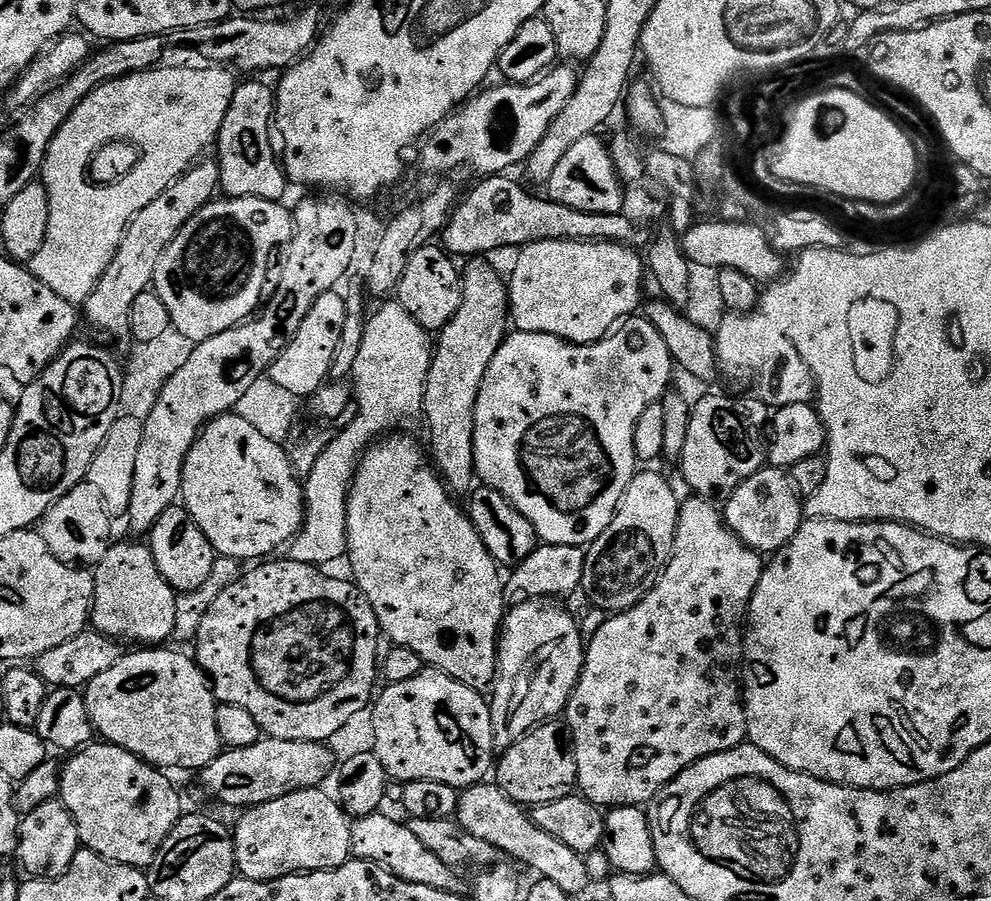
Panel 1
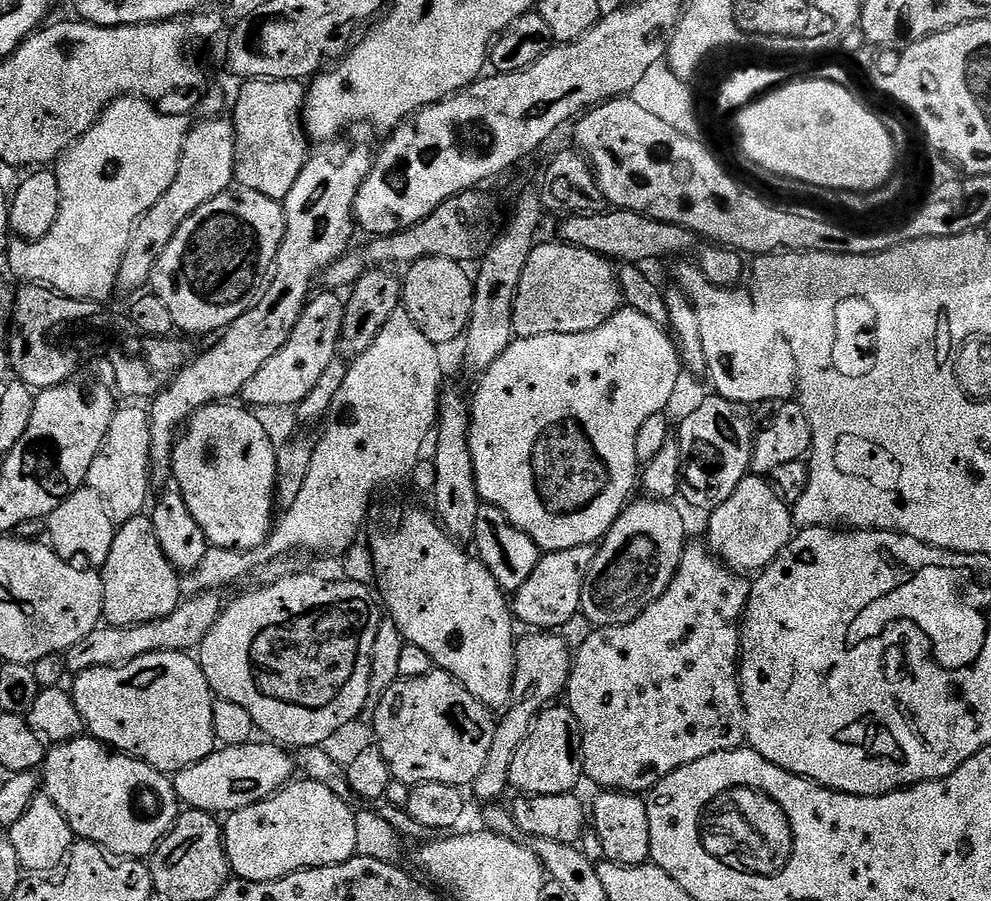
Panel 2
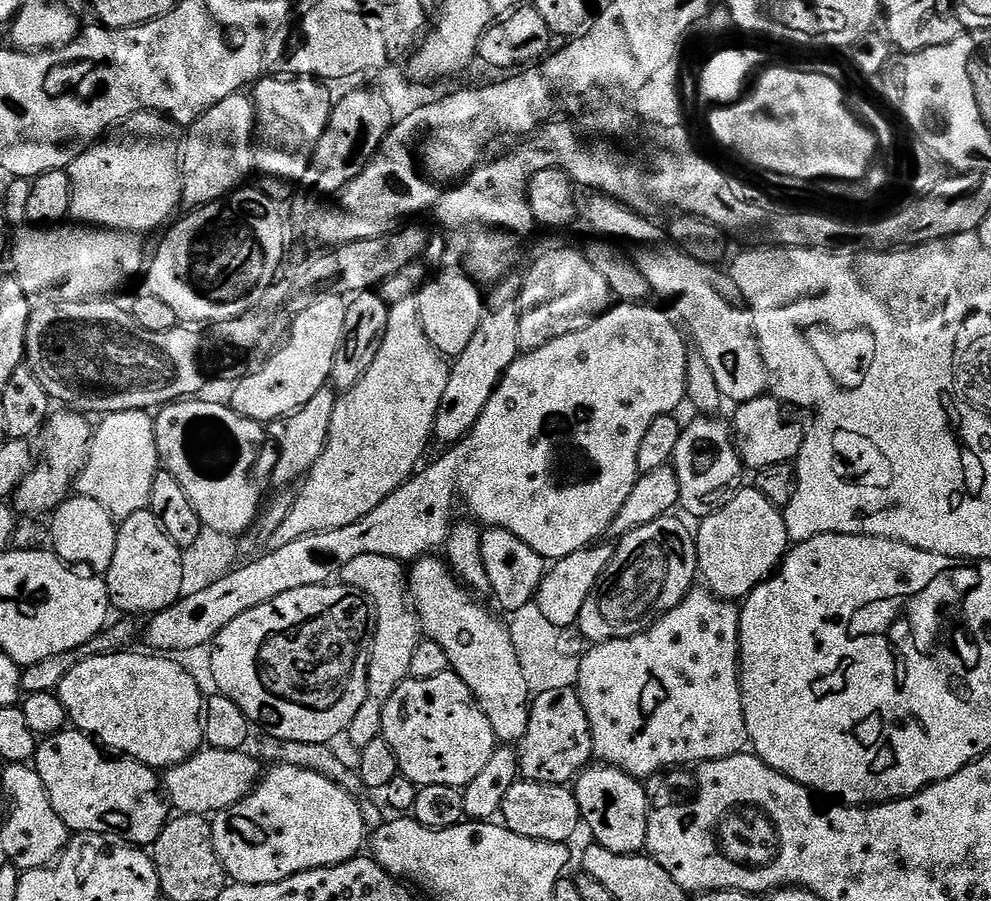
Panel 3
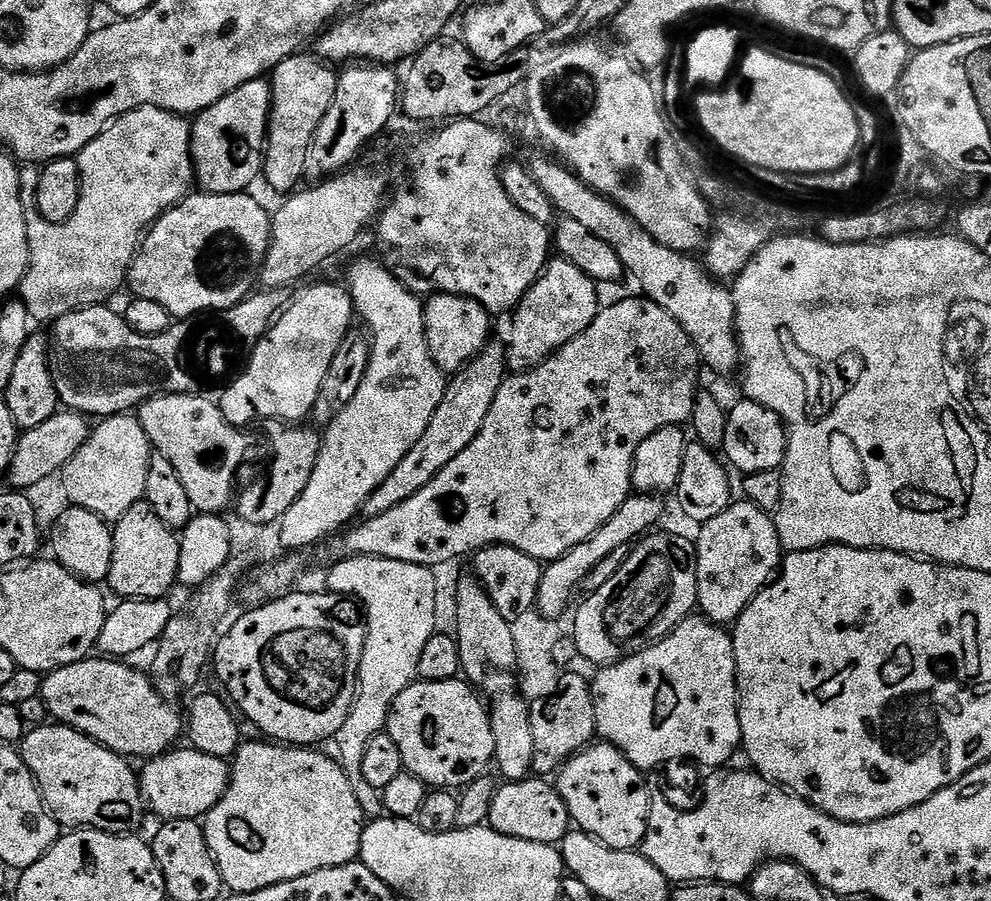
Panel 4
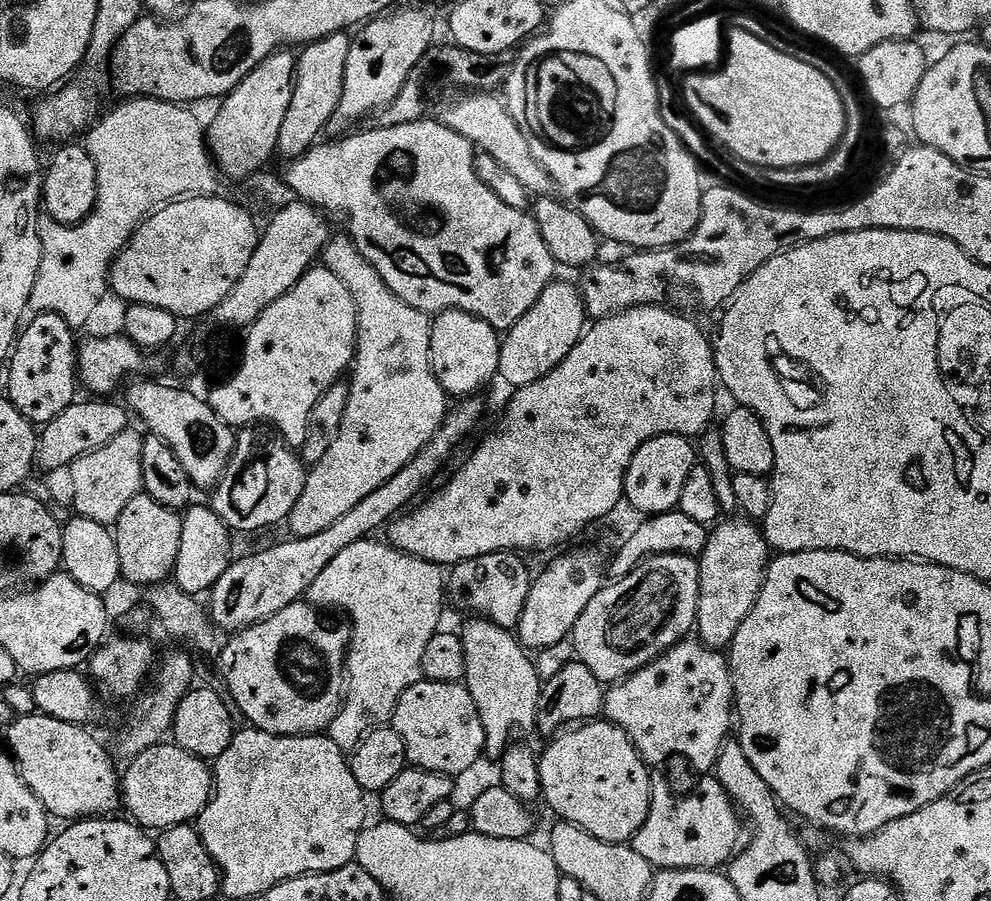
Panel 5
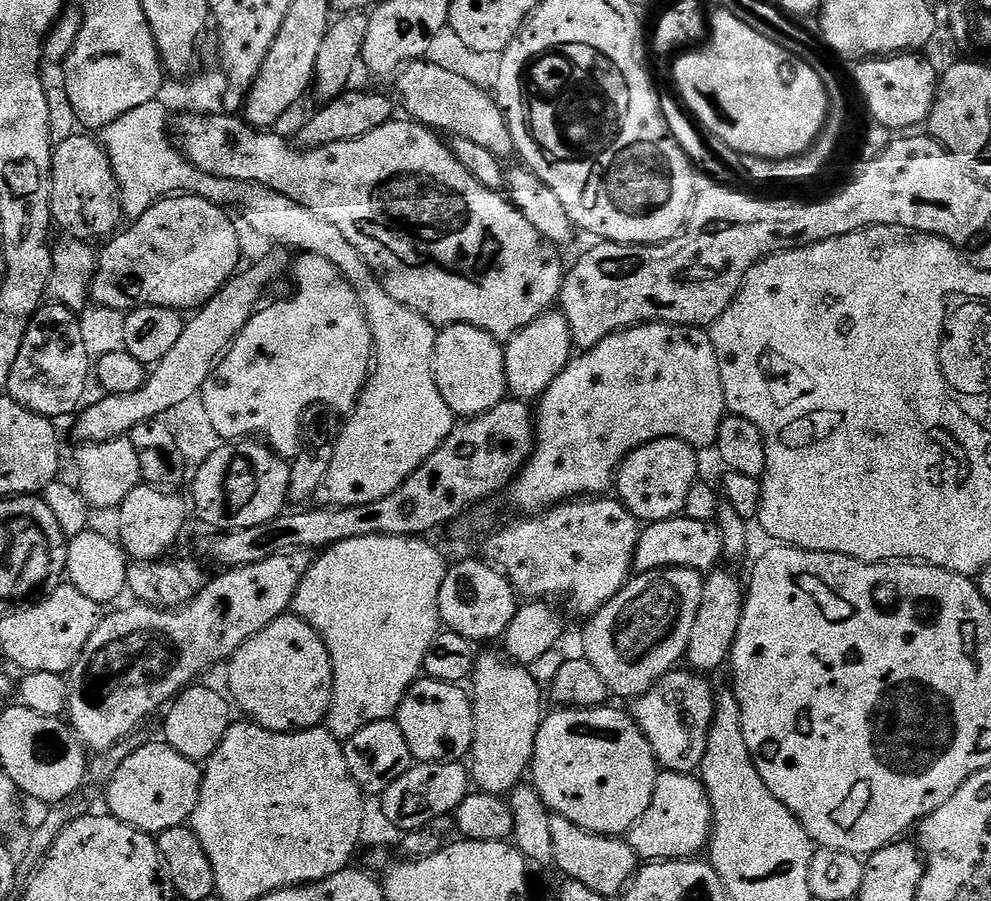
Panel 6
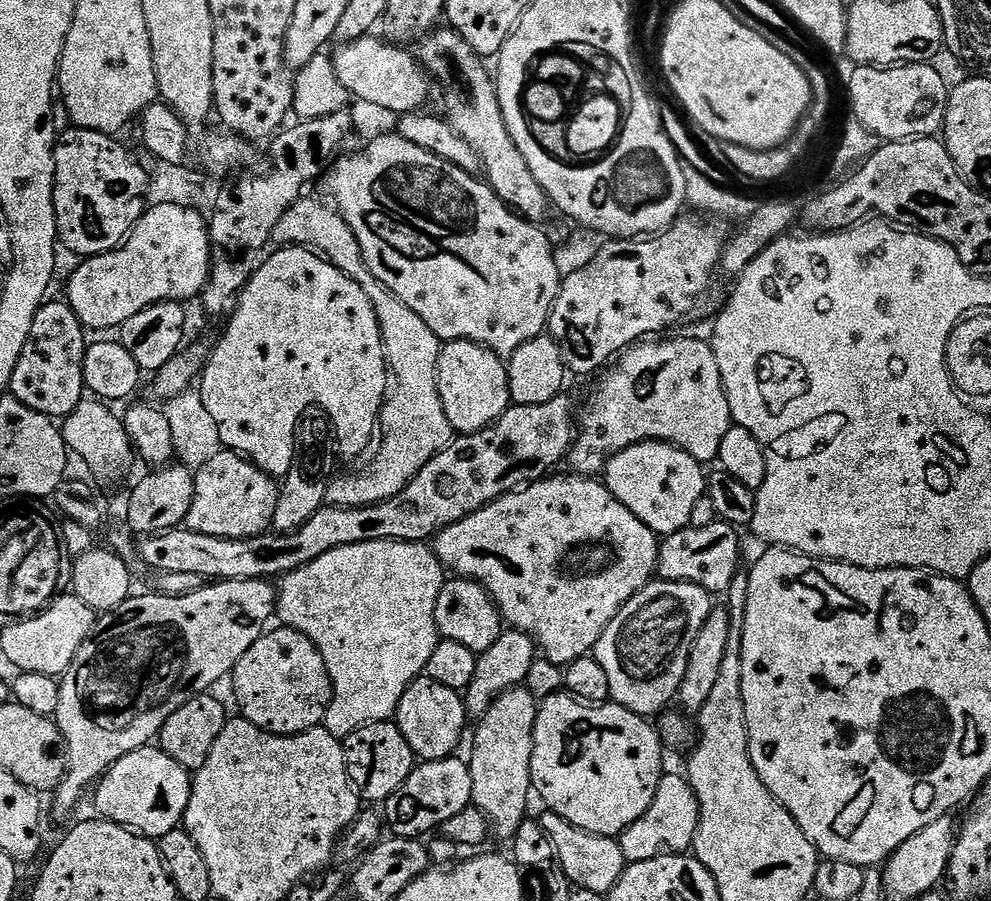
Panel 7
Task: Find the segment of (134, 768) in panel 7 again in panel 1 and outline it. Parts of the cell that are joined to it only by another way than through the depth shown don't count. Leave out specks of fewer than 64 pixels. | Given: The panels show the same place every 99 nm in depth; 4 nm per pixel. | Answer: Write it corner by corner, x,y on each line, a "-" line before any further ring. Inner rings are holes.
261,738
260,741
254,746
246,746
245,748
229,748
227,750
221,751
220,757
215,760
212,764
206,765
203,770
199,773
200,780
204,783
204,788
208,792
213,792
218,799
224,804
229,804
232,808
240,808
247,810
257,804
265,804
266,802
274,802
274,798
282,798
286,794
291,792
297,792
298,790
306,790
307,788
318,788
321,787
325,782
324,779
327,778
334,772
334,757
329,745
327,743
318,740
274,740
271,738

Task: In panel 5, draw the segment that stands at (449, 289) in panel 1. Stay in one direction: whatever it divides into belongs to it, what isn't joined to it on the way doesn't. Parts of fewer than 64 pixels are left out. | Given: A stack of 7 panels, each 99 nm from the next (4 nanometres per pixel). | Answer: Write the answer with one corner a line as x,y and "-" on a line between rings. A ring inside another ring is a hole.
457,308
439,313
430,334
430,366
438,382
452,398
468,398
484,388
500,371
501,333
482,318

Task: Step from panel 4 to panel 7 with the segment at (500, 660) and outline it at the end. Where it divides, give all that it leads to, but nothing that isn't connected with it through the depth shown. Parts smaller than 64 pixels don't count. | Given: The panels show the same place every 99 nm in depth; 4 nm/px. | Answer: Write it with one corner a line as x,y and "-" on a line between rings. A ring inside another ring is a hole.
517,686
508,692
503,692
490,706
485,716
479,717
476,737
472,740
472,760
467,761
472,775
472,804
482,814
488,817
488,827
491,835
511,838
518,834
518,826
529,815
528,795
533,795
532,787
532,735
536,725
538,701
524,686

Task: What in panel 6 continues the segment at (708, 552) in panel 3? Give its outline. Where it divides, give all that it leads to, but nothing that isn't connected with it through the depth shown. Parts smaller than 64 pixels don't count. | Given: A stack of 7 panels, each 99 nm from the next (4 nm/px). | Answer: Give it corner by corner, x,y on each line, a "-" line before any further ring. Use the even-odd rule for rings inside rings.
713,571
704,580
704,593
702,602
698,606
698,618
694,618
694,630
690,634
686,664
697,674
716,672
723,664
725,667
729,663
738,626
742,622
745,589
730,573
720,571

